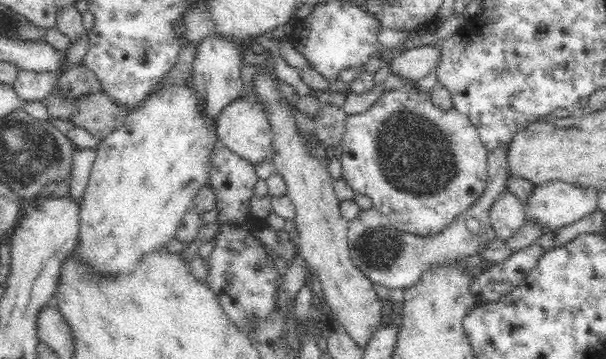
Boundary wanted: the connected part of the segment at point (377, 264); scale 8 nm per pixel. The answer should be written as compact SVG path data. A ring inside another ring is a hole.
M511 141L501 143L493 151L488 151L488 182L478 202L464 211L457 221L450 223L435 235L420 236L399 231L391 225L386 216L374 208L359 211L359 217L347 223L347 246L355 267L359 268L373 284L377 283L390 290L405 290L414 286L422 278L422 273L431 268L451 265L463 257L476 255L481 243L496 239L489 222L489 207L495 201L495 197L506 189L510 143ZM469 219L475 219L479 223L479 229L475 233L467 227Z

